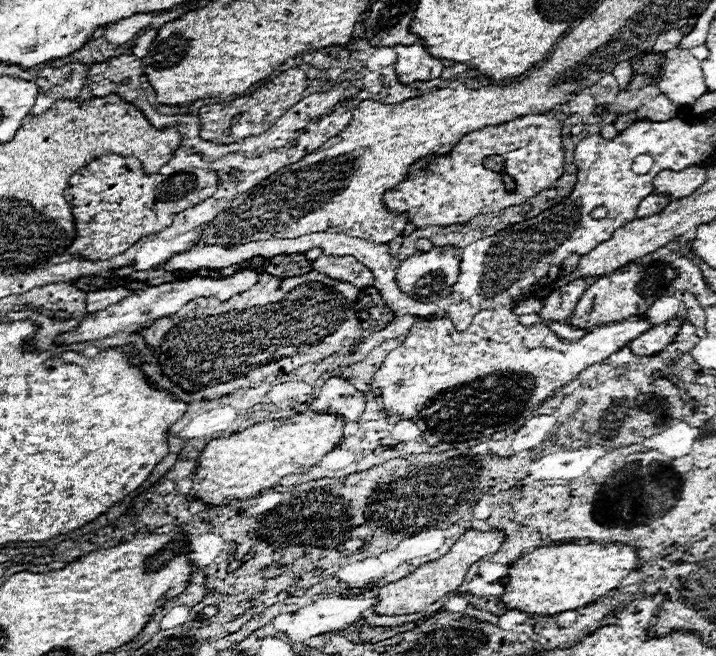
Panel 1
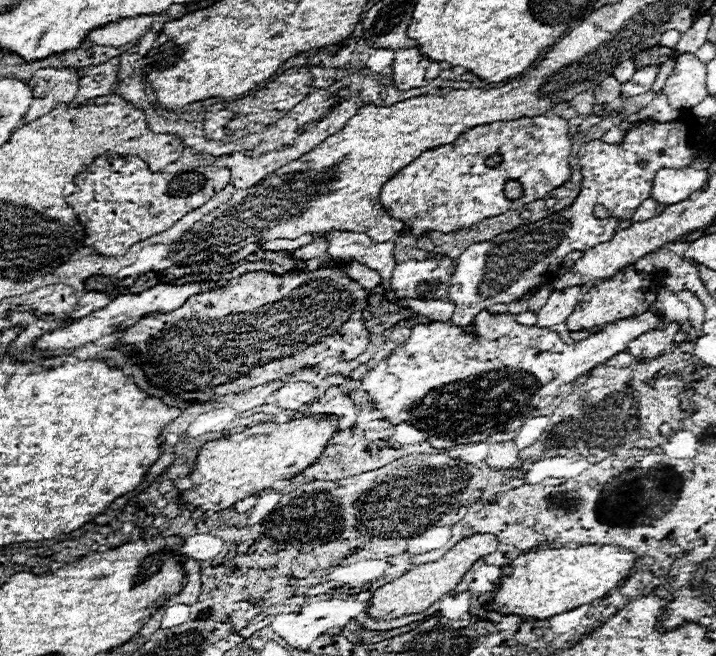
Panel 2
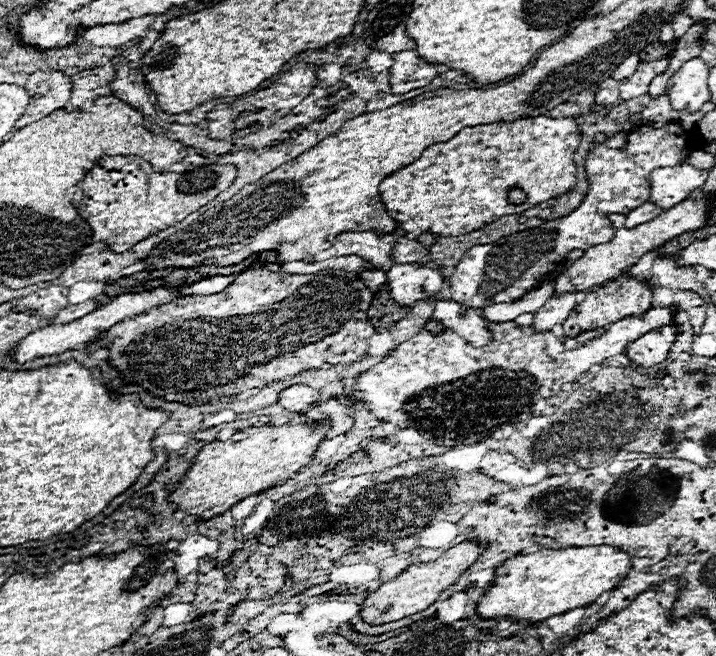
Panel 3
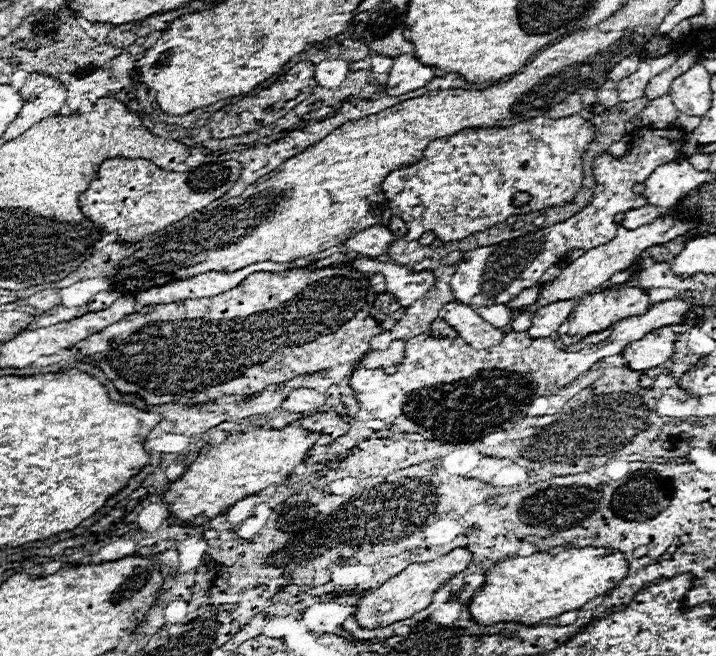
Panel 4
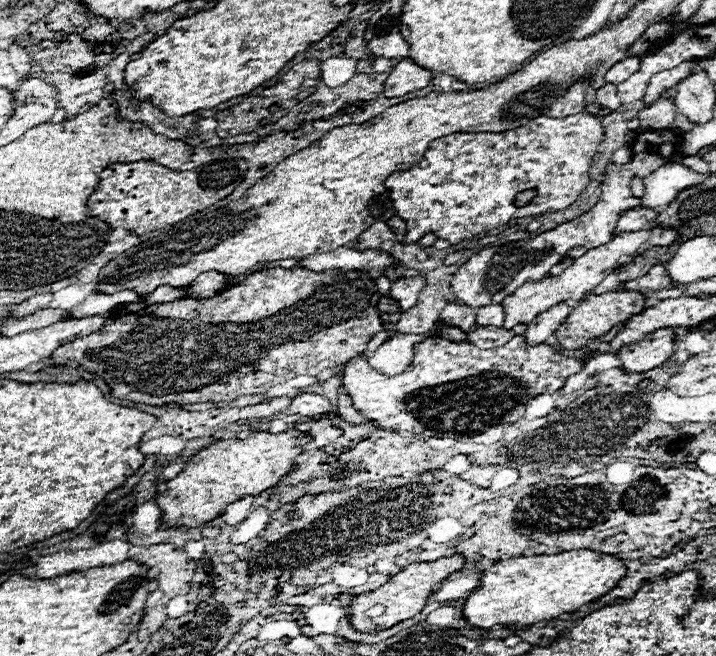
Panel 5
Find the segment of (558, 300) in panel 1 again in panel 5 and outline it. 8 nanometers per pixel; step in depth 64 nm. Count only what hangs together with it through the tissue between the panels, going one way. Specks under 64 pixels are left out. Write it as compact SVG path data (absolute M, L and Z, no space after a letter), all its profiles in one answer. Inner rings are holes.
M556 304L552 308L548 308L536 320L532 320L532 324L528 324L524 338L528 340L528 344L546 342L558 330L558 326L564 324L564 320L568 318L570 312L572 312L572 308L566 304Z

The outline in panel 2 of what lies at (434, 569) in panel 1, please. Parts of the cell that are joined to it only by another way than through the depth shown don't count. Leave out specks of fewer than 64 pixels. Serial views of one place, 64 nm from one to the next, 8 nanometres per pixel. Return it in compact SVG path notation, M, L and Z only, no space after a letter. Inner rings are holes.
M474 534L468 536L464 540L460 540L454 548L450 548L440 560L436 562L428 562L428 564L420 564L414 566L410 572L406 572L404 576L396 578L394 582L388 582L384 586L380 586L378 590L374 590L370 602L368 602L368 610L366 614L374 620L392 620L392 618L400 618L404 614L418 614L424 612L426 608L430 608L436 600L440 600L446 592L454 590L456 584L460 584L462 576L470 570L470 566L480 560L482 556L494 552L498 546L496 536L492 534Z

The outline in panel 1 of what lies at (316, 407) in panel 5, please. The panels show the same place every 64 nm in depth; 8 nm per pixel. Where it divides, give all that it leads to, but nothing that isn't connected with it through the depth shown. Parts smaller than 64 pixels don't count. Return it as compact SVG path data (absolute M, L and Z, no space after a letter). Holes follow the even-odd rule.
M304 382L276 384L268 392L268 400L280 410L288 410L288 408L296 408L300 404L306 404L312 396L314 396L314 388Z

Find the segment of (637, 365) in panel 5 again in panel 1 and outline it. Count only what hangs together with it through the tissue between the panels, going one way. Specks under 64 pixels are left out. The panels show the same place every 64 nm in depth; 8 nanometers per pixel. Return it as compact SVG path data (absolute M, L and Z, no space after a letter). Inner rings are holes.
M670 320L664 324L658 324L654 328L650 328L648 332L640 334L638 338L634 338L630 342L630 350L636 356L654 356L658 352L662 352L670 342L674 342L674 336L678 334L682 322L680 320Z

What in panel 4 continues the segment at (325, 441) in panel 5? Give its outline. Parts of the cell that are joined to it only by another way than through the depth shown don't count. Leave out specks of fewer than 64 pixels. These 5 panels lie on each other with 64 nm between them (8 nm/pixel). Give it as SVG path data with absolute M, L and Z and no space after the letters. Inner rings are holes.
M316 412L316 414L310 414L310 416L294 422L294 424L300 424L310 432L320 432L320 440L316 440L316 446L330 444L332 440L344 436L350 428L342 420L342 416L336 412Z

